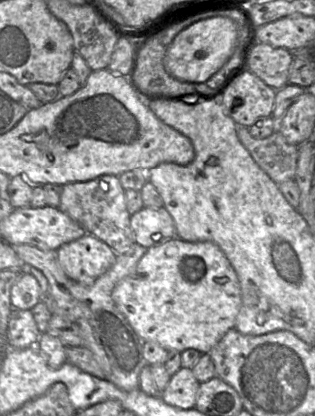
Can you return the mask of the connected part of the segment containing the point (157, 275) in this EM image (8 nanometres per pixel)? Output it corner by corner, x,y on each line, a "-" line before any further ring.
173,238
148,248
135,269
117,283
112,299
143,342
155,342
180,353
195,349
207,354
229,331
242,305
238,277
222,250
214,243
187,242

